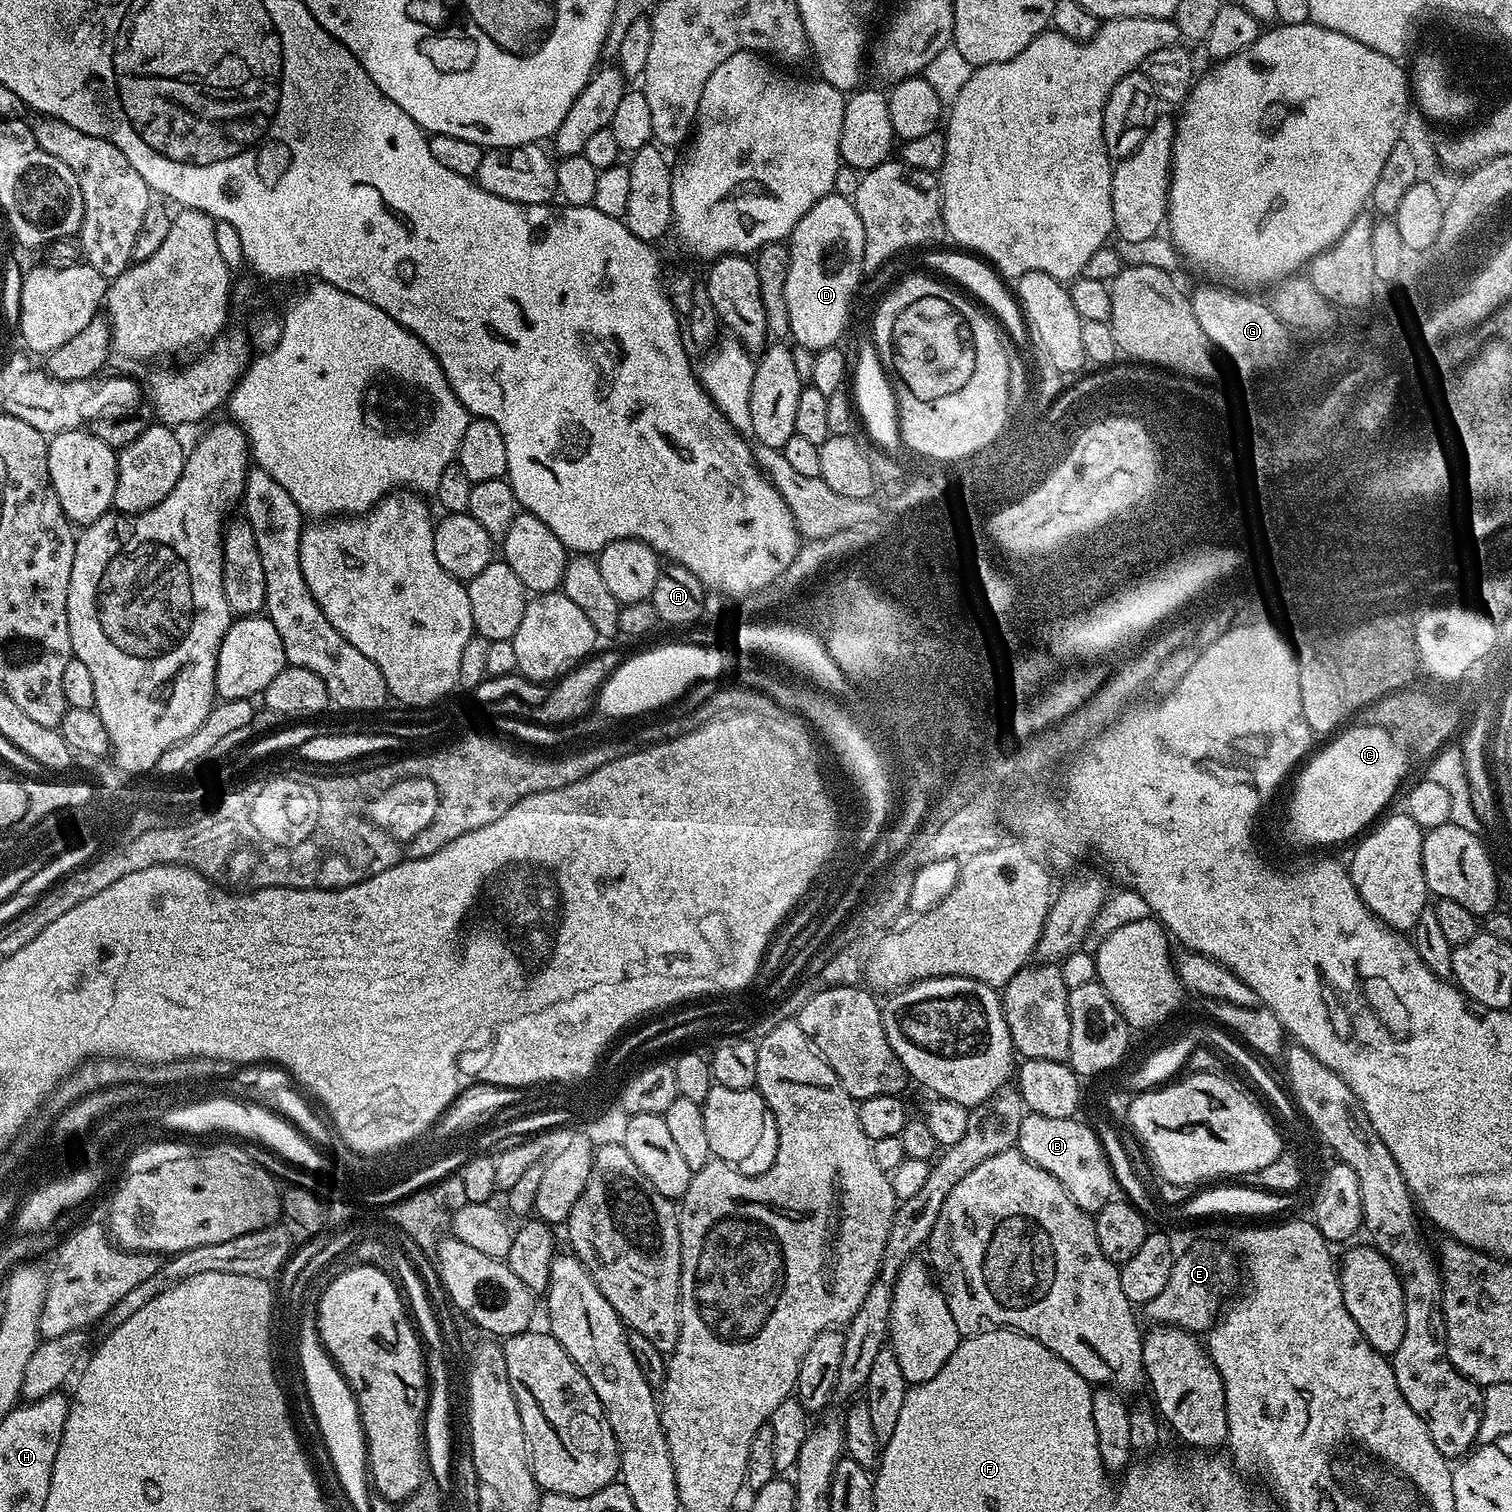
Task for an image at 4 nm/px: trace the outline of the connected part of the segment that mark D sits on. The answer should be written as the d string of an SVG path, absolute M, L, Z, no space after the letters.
M829 194L814 202L806 214L794 226L787 241L790 254L790 270L786 274L786 310L790 310L791 339L799 347L812 352L839 345L840 335L848 324L848 311L852 308L852 295L860 284L864 267L864 247L866 234L862 230L862 218L858 218L855 203L847 196Z

